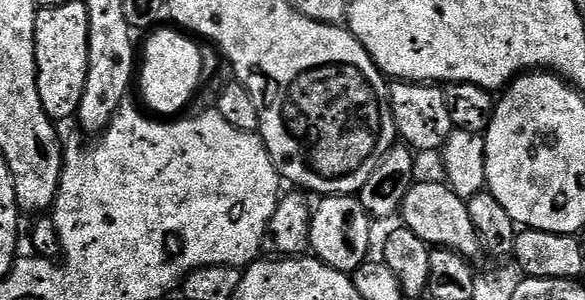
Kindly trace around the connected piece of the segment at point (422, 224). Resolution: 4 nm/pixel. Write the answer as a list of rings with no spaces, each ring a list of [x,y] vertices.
[[[415,182],[409,195],[405,195],[403,200],[402,224],[427,245],[437,249],[448,249],[461,254],[462,257],[475,259],[475,256],[481,253],[481,240],[477,227],[470,218],[467,204],[468,202],[458,197],[455,190],[446,183]]]

